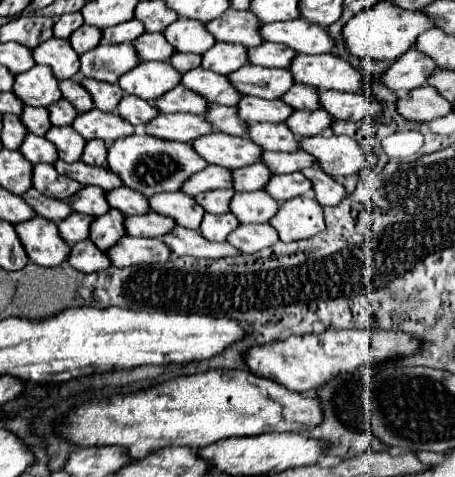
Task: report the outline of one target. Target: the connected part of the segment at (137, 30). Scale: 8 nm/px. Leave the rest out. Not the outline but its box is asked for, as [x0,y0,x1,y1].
[101,21,145,43]

